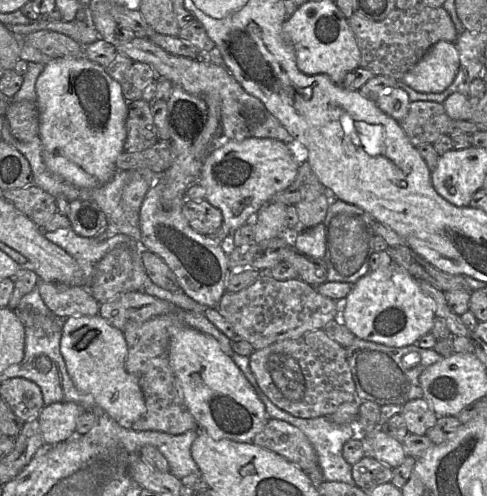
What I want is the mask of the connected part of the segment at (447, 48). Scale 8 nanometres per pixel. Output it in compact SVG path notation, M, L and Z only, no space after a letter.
M440 40L401 80L415 91L438 93L452 84L459 66L460 58L455 44Z

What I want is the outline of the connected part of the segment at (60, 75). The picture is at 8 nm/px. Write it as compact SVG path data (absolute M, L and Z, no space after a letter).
M80 58L49 59L36 80L36 104L39 111L39 138L47 168L75 186L97 188L107 183L116 172L116 160L124 152L127 136L128 103L120 84L111 78L104 67Z

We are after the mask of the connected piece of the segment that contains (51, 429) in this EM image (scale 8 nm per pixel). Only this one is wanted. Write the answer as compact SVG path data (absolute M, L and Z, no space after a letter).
M74 402L53 403L44 406L38 417L44 443L54 446L76 435L77 420L84 411L82 406Z

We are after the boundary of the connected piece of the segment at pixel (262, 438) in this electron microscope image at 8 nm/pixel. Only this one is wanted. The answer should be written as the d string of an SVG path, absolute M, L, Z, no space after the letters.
M270 418L252 443L283 456L303 471L319 466L317 453L306 435L283 420Z

